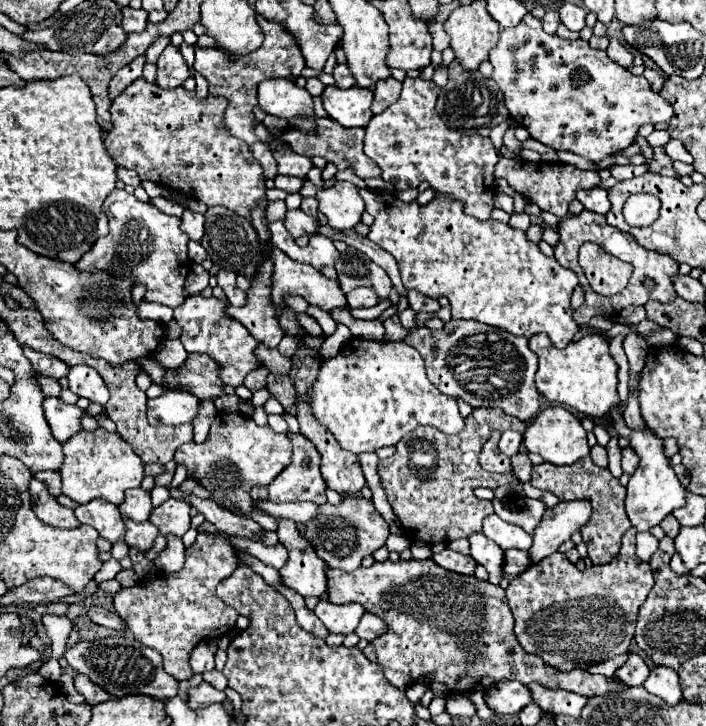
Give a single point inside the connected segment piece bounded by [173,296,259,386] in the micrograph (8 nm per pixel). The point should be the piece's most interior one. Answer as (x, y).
(206, 329)

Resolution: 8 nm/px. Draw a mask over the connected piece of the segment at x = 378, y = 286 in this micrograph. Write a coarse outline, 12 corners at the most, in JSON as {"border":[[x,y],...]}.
{"border":[[347,248],[335,270],[345,294],[355,286],[373,288],[389,300],[387,272],[363,252]]}

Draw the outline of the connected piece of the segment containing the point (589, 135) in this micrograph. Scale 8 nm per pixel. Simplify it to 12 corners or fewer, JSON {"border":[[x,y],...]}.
{"border":[[527,14],[489,54],[531,138],[601,162],[673,108]]}

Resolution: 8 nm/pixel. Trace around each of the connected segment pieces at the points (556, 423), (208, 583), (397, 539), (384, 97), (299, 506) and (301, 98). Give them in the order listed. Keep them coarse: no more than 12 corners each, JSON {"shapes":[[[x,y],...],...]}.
{"shapes":[[[549,406],[523,432],[527,452],[557,466],[589,456],[581,420]],[[199,532],[185,566],[113,594],[135,640],[177,682],[191,650],[233,630],[215,594],[237,568]],[[391,534],[385,546],[403,552],[411,546],[403,534]],[[393,76],[379,80],[373,114],[383,112],[399,98],[401,82]],[[255,502],[273,518],[291,518],[299,524],[313,522],[319,506],[313,502]],[[289,78],[259,84],[259,108],[293,120],[313,98]]]}

